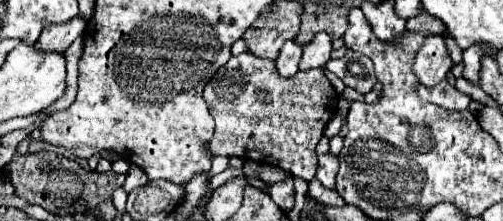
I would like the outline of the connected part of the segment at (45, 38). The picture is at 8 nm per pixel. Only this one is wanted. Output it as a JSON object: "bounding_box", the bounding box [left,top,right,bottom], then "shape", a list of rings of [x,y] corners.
{"bounding_box":[36,16,86,54],"shape":[[[80,16],[74,18],[68,24],[48,26],[46,30],[42,30],[42,34],[36,42],[36,48],[42,50],[42,52],[60,52],[60,54],[64,54],[70,48],[70,44],[78,36],[84,34],[84,28],[86,28],[86,22]]]}

